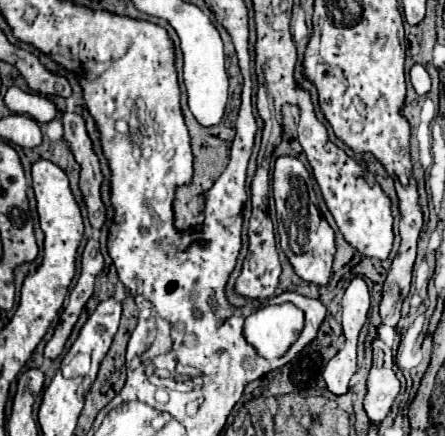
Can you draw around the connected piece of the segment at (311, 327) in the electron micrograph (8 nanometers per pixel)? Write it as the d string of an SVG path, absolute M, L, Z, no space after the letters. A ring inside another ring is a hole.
M285 292L268 300L268 304L271 305L285 302L291 302L291 304L295 304L297 308L301 308L305 312L305 328L301 332L301 348L305 348L317 336L317 330L319 330L321 322L325 320L327 310L325 310L325 306L319 300L301 296L301 294L296 292Z

